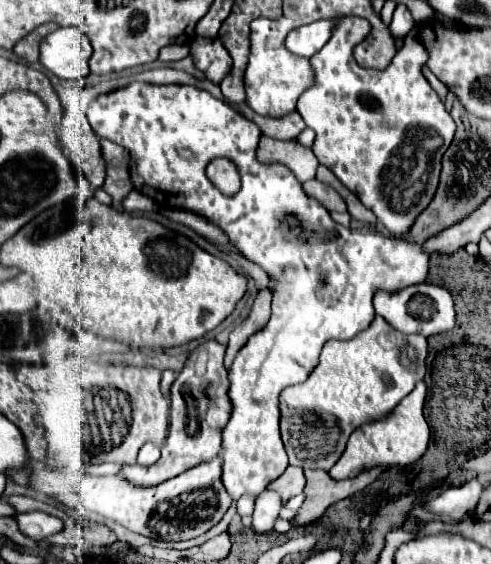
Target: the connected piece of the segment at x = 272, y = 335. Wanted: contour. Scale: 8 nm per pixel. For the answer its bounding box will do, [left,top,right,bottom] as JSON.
[88,82,428,500]

